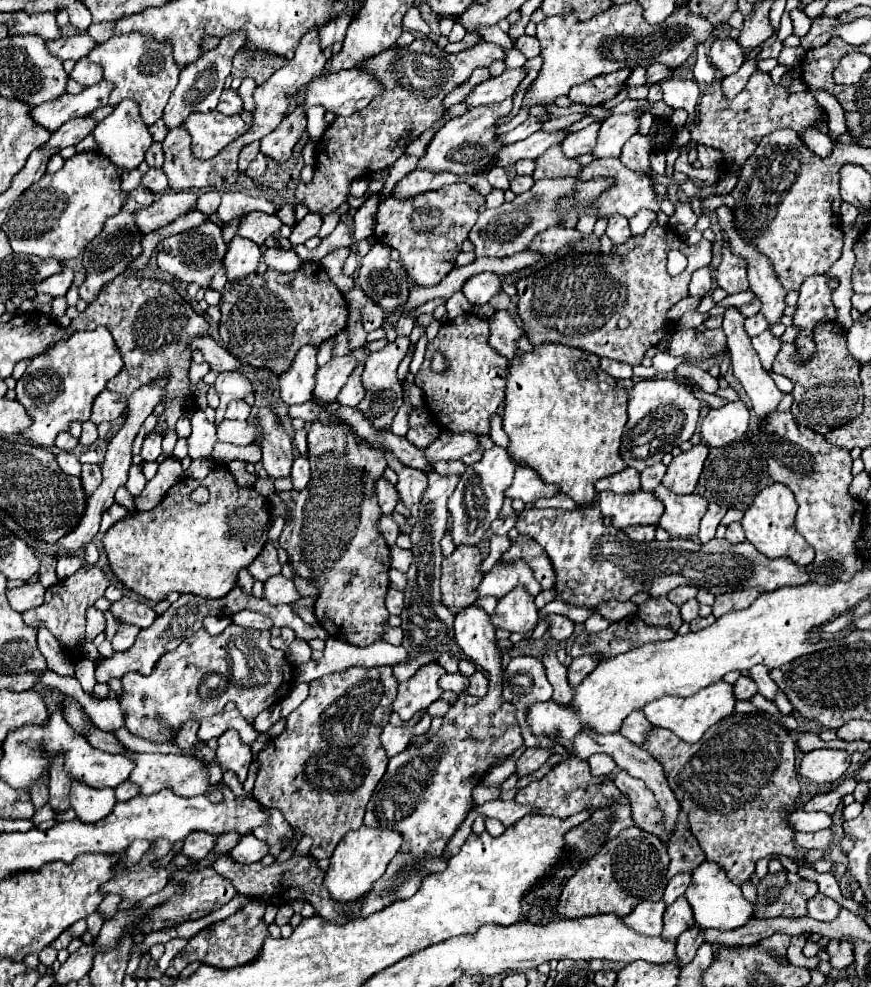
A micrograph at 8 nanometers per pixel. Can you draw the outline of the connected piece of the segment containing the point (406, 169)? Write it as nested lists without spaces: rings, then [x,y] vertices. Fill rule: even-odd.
[[[402,155],[391,167],[390,174],[386,180],[381,193],[381,199],[379,202],[383,201],[385,197],[391,194],[395,185],[407,174],[415,170],[418,158],[413,157],[404,157]]]

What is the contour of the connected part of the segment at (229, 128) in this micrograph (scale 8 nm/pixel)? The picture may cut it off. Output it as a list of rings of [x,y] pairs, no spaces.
[[[219,111],[193,113],[187,117],[185,129],[193,137],[193,155],[197,159],[211,159],[231,141],[245,133],[245,121],[239,115],[227,117]]]

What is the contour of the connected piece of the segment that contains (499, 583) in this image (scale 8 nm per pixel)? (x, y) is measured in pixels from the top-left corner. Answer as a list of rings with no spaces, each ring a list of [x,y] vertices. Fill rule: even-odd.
[[[521,559],[511,561],[511,563],[497,563],[481,581],[479,585],[479,595],[493,595],[493,597],[503,597],[505,593],[509,593],[515,585],[525,585],[527,591],[535,597],[541,593],[541,585],[535,581],[531,569],[527,567],[527,563],[523,563]]]

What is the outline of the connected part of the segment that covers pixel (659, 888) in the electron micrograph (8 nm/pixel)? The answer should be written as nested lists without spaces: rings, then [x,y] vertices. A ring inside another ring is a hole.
[[[629,827],[615,839],[607,841],[587,865],[581,865],[571,879],[565,881],[559,903],[555,907],[559,917],[583,917],[615,913],[625,917],[641,901],[659,901],[667,887],[669,855],[667,845],[639,827]]]

